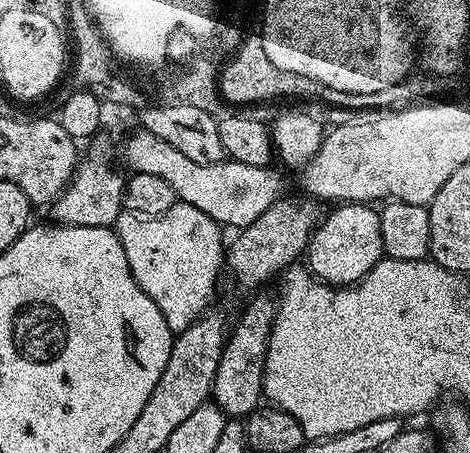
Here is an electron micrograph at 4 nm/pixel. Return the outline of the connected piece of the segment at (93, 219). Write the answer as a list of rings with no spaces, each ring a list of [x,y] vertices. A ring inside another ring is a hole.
[[[95,142],[94,159],[83,158],[76,168],[70,186],[49,204],[48,211],[55,224],[67,227],[109,227],[113,228],[122,213],[122,197],[125,178],[110,164],[110,153],[102,143]]]

